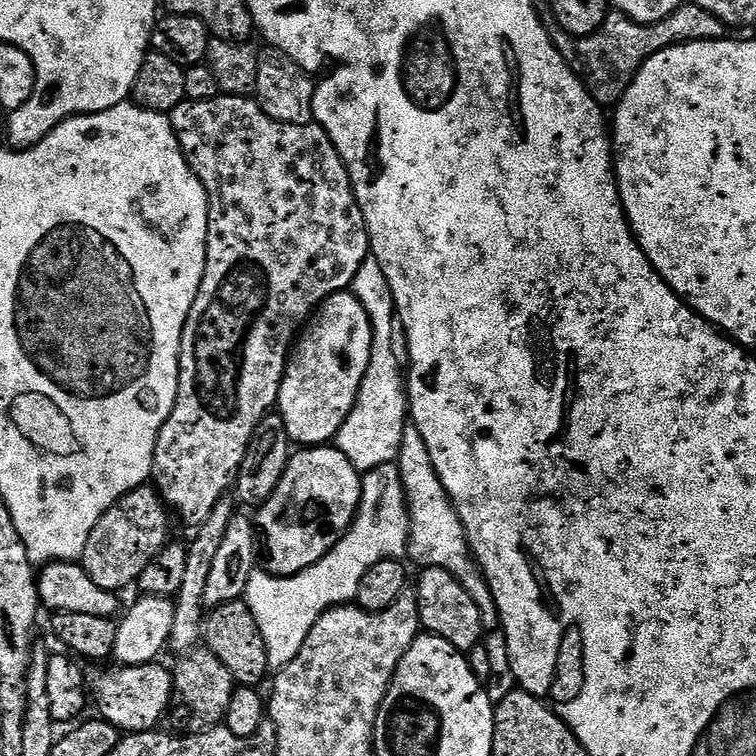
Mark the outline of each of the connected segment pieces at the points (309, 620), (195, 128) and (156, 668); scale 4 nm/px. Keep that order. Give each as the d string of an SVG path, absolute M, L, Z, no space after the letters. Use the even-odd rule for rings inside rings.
M395 463L383 464L363 473L360 482L360 508L348 532L314 566L293 576L274 576L267 570L253 572L243 599L266 638L266 658L272 670L284 668L302 650L310 630L329 608L355 601L358 585L366 570L383 560L403 557L408 550L408 503L400 469Z
M221 94L216 96L212 100L206 102L194 102L193 100L185 99L179 106L176 107L170 113L170 119L172 121L172 129L176 131L176 137L180 143L180 149L184 151L184 157L188 159L188 165L192 167L192 173L195 174L202 186L208 192L208 245L206 246L206 270L204 271L204 277L200 283L200 289L196 295L196 301L194 306L190 310L190 314L186 318L186 326L184 327L184 333L182 334L182 342L180 343L180 377L178 378L178 394L176 395L176 405L174 410L170 414L170 418L162 426L162 430L158 434L156 439L156 453L152 459L152 475L150 477L151 483L154 485L157 492L164 500L164 503L168 505L169 509L173 513L176 512L185 520L186 523L192 524L191 526L199 526L204 523L206 518L210 518L210 514L216 509L217 504L221 503L225 499L224 491L231 489L236 483L236 475L240 473L240 467L242 462L246 458L246 450L250 446L250 438L254 434L254 430L258 426L258 422L262 422L262 418L269 415L277 407L280 398L280 387L284 381L284 370L288 367L288 357L293 351L292 339L296 336L296 331L303 326L308 320L308 315L315 313L323 304L326 298L330 298L336 292L343 292L351 289L352 280L358 274L358 270L362 266L364 260L369 259L370 249L368 247L368 227L364 221L364 215L362 210L358 206L356 201L356 191L352 188L352 179L348 176L348 168L342 162L342 158L338 154L338 150L334 146L334 142L326 134L326 130L321 128L319 124L313 122L310 124L283 124L278 122L274 118L270 118L262 110L262 106L255 99L246 96L230 96L227 94Z
M160 662L142 664L138 668L112 666L109 672L100 672L90 680L90 696L99 719L113 724L121 733L150 732L174 704L172 672L164 669Z

